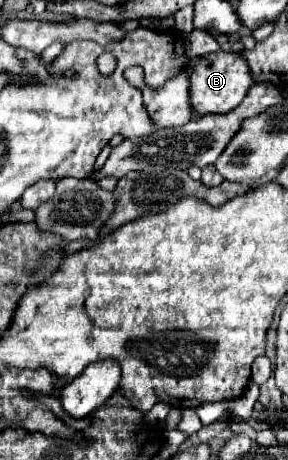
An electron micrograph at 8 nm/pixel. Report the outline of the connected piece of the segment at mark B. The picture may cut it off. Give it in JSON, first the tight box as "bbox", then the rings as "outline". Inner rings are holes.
{"bbox":[190,51,252,115],"outline":[[[216,51],[204,55],[190,73],[190,105],[194,105],[194,115],[208,113],[228,113],[238,105],[252,85],[250,69],[238,53]]]}

